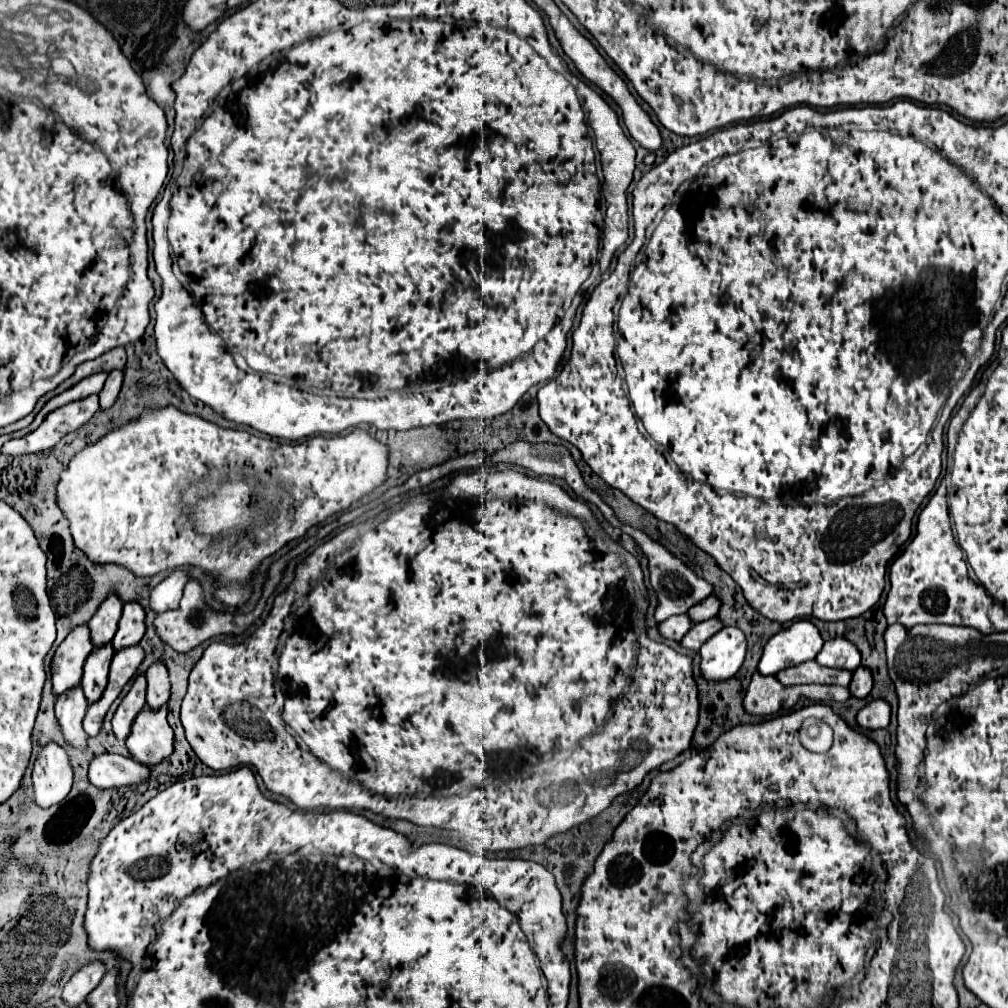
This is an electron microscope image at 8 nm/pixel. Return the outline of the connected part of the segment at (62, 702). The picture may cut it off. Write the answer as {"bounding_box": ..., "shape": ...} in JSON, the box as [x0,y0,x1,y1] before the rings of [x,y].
{"bounding_box":[56,686,88,750],"shape":[[[76,686],[70,694],[56,700],[56,720],[64,734],[66,744],[76,750],[86,750],[86,732],[82,730],[82,718],[86,714],[88,702],[82,694],[82,688]]]}

